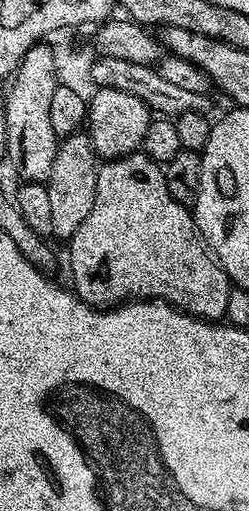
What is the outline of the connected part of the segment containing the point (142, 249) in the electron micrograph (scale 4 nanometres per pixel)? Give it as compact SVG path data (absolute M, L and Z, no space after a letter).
M141 151L107 160L99 168L96 203L92 203L88 219L80 223L80 231L70 237L68 248L70 273L74 276L73 292L92 306L113 307L131 299L153 299L176 305L182 312L201 317L203 321L221 322L226 316L232 288L230 276L207 249L194 223L193 212L168 195L162 165Z

